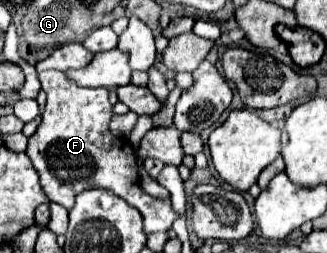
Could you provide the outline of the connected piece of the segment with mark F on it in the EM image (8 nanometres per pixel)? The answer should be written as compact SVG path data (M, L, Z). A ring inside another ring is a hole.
M43 71L39 73L39 81L47 93L47 103L43 119L37 131L29 137L25 153L41 177L41 187L47 197L53 203L71 209L81 191L111 189L129 205L139 209L145 235L171 229L171 223L177 217L171 209L171 201L155 199L139 187L137 157L131 143L113 135L109 129L113 111L107 99L107 89L79 87L67 81L63 71Z

